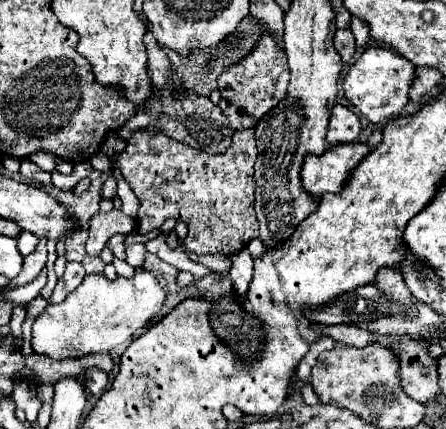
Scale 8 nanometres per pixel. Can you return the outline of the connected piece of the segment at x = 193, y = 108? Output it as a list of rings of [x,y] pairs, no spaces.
[[[145,34],[143,42],[147,48],[147,58],[149,58],[147,72],[153,82],[153,96],[141,104],[141,108],[125,122],[123,128],[117,130],[117,136],[127,140],[135,130],[141,130],[145,126],[155,124],[159,130],[163,130],[163,134],[171,136],[173,140],[185,142],[191,148],[203,150],[207,154],[225,152],[231,144],[233,128],[231,128],[229,120],[223,116],[223,112],[219,110],[219,106],[215,106],[209,98],[205,98],[201,94],[187,92],[187,88],[183,86],[183,80],[179,80],[175,76],[175,70],[173,70],[173,64],[169,62],[167,52],[157,44],[153,34]]]

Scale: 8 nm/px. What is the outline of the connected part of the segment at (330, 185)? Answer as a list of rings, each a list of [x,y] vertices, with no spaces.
[[[337,144],[321,156],[309,154],[301,168],[301,186],[311,196],[339,192],[351,170],[369,154],[367,144]]]

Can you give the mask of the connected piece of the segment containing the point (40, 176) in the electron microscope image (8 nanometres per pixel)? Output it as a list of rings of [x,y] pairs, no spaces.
[[[23,160],[23,162],[21,162],[19,174],[21,174],[27,182],[31,182],[31,184],[39,184],[39,186],[51,184],[51,174],[49,174],[49,172],[43,172],[43,170],[41,170],[37,164],[33,164],[31,160]]]

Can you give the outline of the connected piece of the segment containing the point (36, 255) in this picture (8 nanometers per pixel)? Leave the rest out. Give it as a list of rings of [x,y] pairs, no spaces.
[[[39,238],[37,248],[35,248],[29,256],[25,256],[23,270],[19,272],[19,276],[15,276],[15,278],[11,280],[11,284],[9,284],[9,286],[21,286],[21,284],[27,284],[27,282],[31,282],[31,280],[35,280],[35,278],[37,278],[37,274],[41,272],[41,268],[43,268],[43,266],[45,266],[45,262],[47,262],[45,242],[47,242],[47,240]]]

